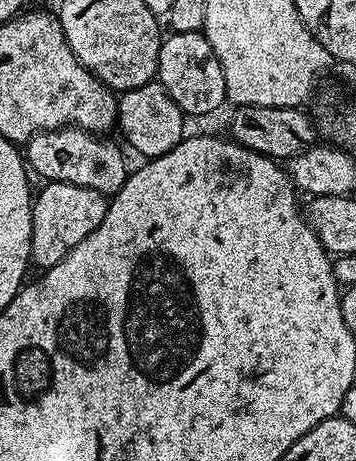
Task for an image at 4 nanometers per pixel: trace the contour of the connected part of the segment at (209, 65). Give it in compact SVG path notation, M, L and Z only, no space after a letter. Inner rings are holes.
M202 31L171 33L159 45L159 70L157 82L177 101L184 116L211 115L222 103L228 102L225 89L225 73L221 73L221 61L213 53L207 36Z

